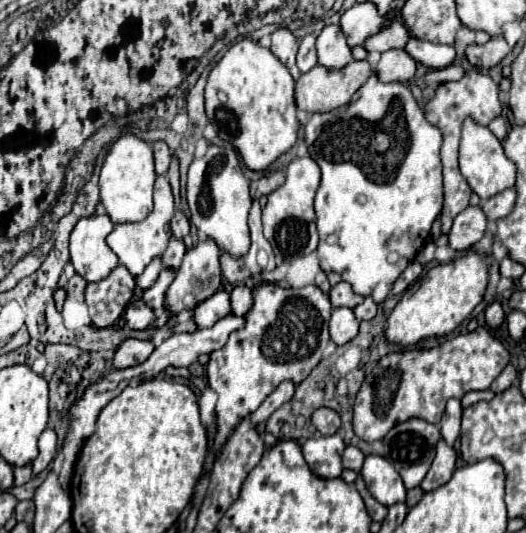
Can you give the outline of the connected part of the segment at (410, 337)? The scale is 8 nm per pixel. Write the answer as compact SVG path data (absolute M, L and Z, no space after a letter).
M469 251L451 263L435 265L425 277L419 279L419 283L403 293L401 301L387 317L385 339L403 347L415 347L421 339L435 339L451 333L481 303L487 279L489 271L485 257L475 251Z

